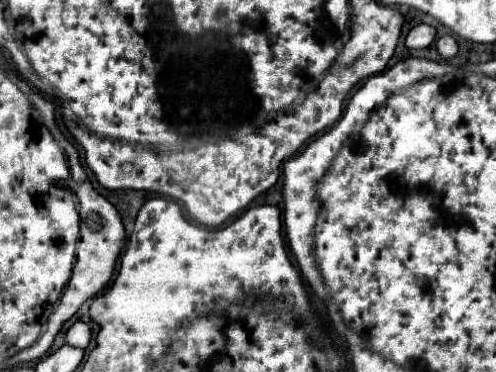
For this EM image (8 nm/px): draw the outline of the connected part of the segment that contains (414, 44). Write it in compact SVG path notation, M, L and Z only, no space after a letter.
M417 24L415 28L411 28L411 32L405 38L405 46L407 48L427 48L429 44L433 44L437 32L433 26L429 24Z

